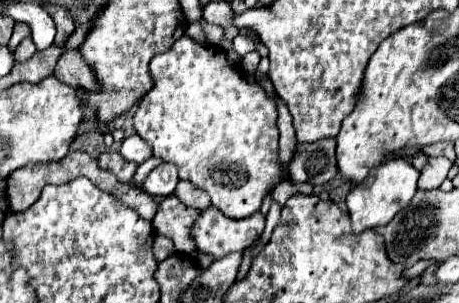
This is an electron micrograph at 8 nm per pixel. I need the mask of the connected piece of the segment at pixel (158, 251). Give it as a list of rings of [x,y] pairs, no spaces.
[[[157,236],[157,238],[155,238],[153,256],[155,256],[157,262],[163,262],[163,260],[169,258],[173,252],[175,252],[175,248],[173,248],[173,242],[171,242],[171,240],[165,240],[163,236]]]

